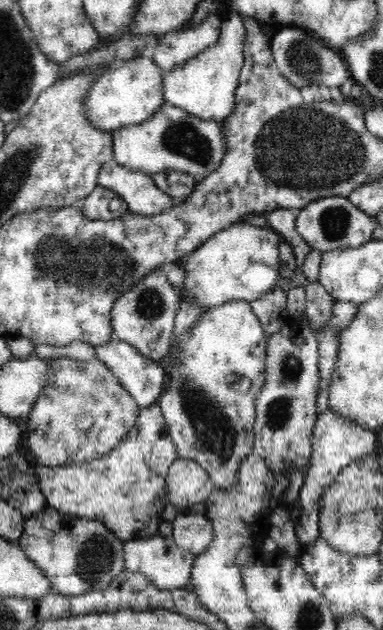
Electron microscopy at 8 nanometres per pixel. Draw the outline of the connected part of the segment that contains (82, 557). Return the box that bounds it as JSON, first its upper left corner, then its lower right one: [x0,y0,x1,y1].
[18,506,126,596]

